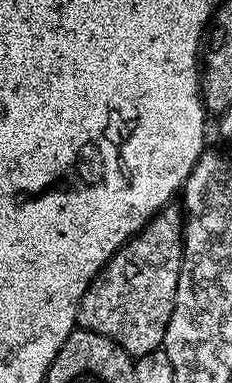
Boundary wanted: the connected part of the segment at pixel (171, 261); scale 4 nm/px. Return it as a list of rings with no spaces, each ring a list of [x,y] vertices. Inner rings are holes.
[[[168,205],[158,211],[125,246],[115,251],[115,256],[99,270],[99,276],[89,285],[89,289],[85,289],[81,297],[77,323],[82,330],[109,337],[132,357],[162,348],[175,304],[177,277],[181,273],[184,222],[184,212],[178,206]]]

